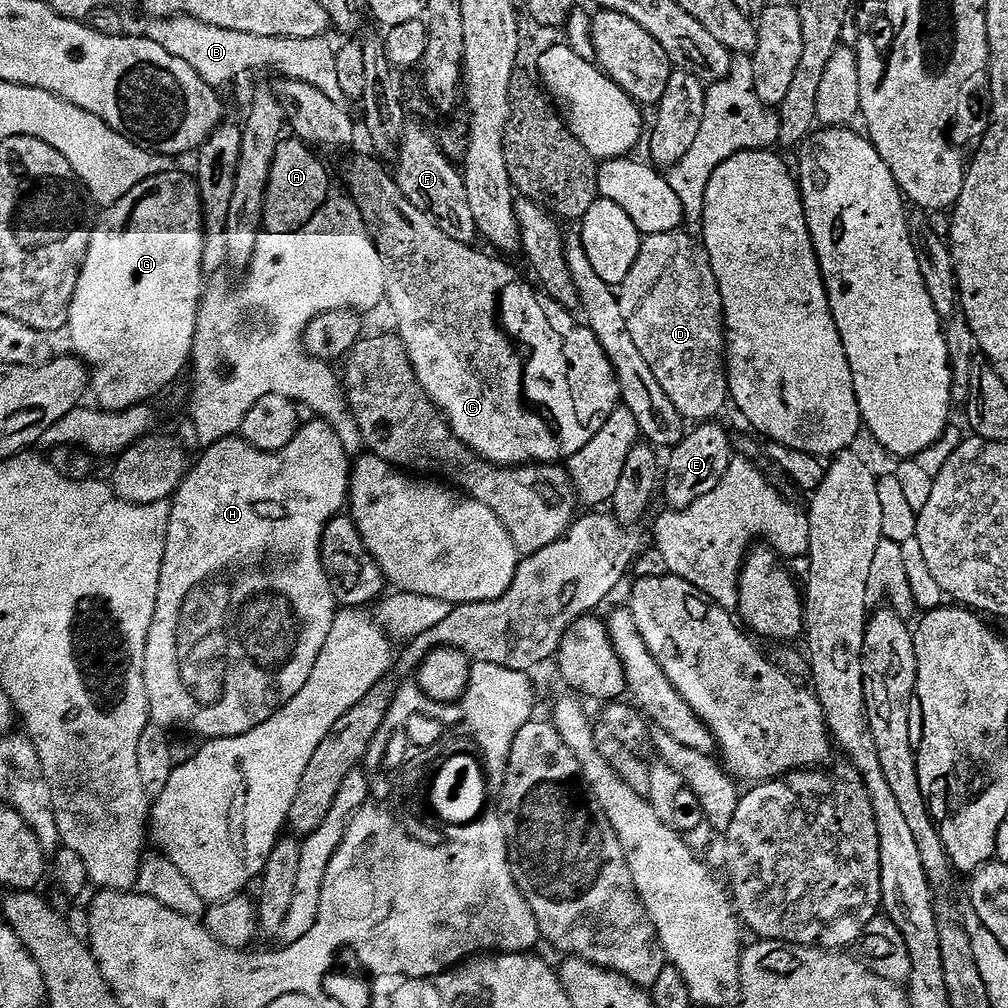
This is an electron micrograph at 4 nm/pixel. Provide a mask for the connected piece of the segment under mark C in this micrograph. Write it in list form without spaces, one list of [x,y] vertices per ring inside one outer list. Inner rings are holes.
[[[356,156],[344,168],[344,180],[348,183],[348,192],[353,196],[354,205],[361,212],[361,218],[365,220],[366,230],[370,238],[377,246],[378,254],[381,255],[382,262],[385,263],[387,307],[392,307],[392,316],[396,319],[398,335],[406,346],[410,362],[414,366],[416,381],[424,387],[425,394],[431,398],[433,404],[442,413],[447,425],[453,434],[466,445],[470,450],[474,450],[483,460],[489,460],[492,464],[501,466],[523,466],[526,464],[551,464],[559,465],[566,462],[582,446],[586,446],[592,441],[613,412],[621,407],[620,383],[616,381],[616,371],[612,368],[612,363],[606,358],[598,338],[594,338],[591,327],[576,324],[576,320],[569,309],[563,308],[557,300],[545,294],[543,291],[531,288],[528,284],[516,280],[516,272],[508,264],[503,264],[495,255],[487,256],[484,252],[479,252],[479,247],[454,242],[433,222],[431,216],[418,206],[414,206],[402,194],[402,190],[397,186],[393,173],[388,172],[376,160],[371,160],[368,156]]]

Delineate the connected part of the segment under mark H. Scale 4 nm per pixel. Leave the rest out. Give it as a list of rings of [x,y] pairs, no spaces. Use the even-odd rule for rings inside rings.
[[[313,419],[313,424],[305,423],[300,431],[280,452],[263,452],[249,444],[243,438],[229,438],[220,440],[217,444],[207,445],[203,449],[204,457],[200,461],[191,465],[190,471],[185,475],[183,483],[177,490],[174,499],[171,501],[172,513],[168,523],[168,541],[166,542],[166,554],[164,555],[164,565],[162,566],[162,578],[160,579],[160,589],[158,590],[158,606],[154,614],[154,622],[150,626],[150,638],[146,646],[146,694],[148,695],[148,715],[151,723],[160,724],[167,730],[174,728],[185,728],[188,732],[193,732],[196,736],[204,736],[208,740],[221,740],[231,736],[241,736],[266,722],[279,708],[289,704],[298,694],[297,688],[216,688],[222,680],[232,680],[232,666],[244,664],[244,658],[252,660],[262,654],[264,656],[264,668],[284,664],[292,652],[296,652],[296,646],[304,648],[312,644],[312,660],[318,662],[318,654],[322,654],[322,646],[326,646],[326,638],[330,638],[332,623],[338,611],[336,595],[332,592],[332,583],[328,580],[328,575],[324,569],[324,563],[320,557],[320,547],[324,537],[324,528],[332,519],[341,515],[343,506],[350,496],[350,457],[342,446],[338,434],[334,429],[325,424],[323,420]],[[186,622],[200,622],[198,626],[198,636],[210,636],[210,680],[204,680],[202,684],[194,688],[182,688],[178,680],[166,680],[166,676],[176,676],[168,672],[182,672],[182,670],[170,670],[170,668],[180,668],[180,666],[168,666],[176,664],[180,660],[178,642],[186,636],[186,630],[180,632],[182,624]]]

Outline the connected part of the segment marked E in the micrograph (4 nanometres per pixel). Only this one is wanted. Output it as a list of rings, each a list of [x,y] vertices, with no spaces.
[[[702,422],[685,435],[678,447],[669,451],[666,476],[662,478],[662,496],[665,496],[669,509],[684,511],[706,494],[710,494],[720,485],[729,462],[734,458],[734,446],[730,444],[727,432],[718,422]]]

